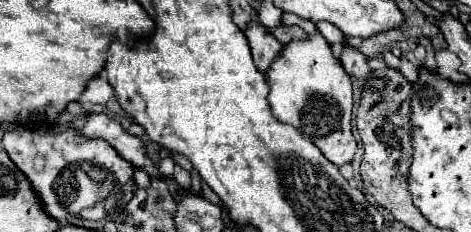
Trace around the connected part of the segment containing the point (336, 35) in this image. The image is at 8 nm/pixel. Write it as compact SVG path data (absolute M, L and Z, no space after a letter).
M316 21L316 29L322 33L322 37L324 37L328 43L344 43L344 41L346 41L344 33L342 33L336 25L332 25L332 23L328 23L328 21Z

